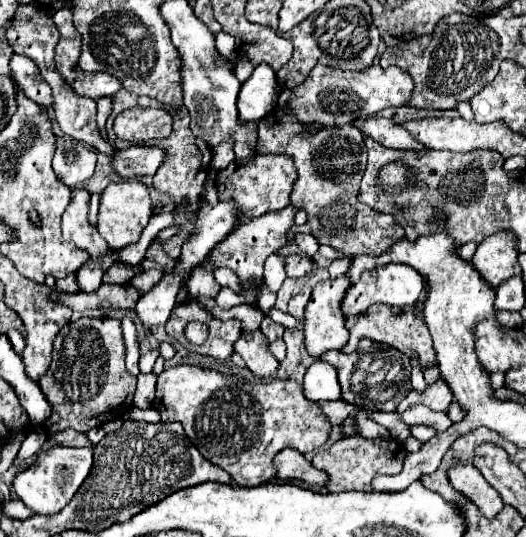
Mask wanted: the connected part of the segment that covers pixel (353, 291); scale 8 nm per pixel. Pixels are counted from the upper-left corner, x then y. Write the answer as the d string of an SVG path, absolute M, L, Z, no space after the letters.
M386 264L382 268L374 268L374 270L366 270L362 272L360 280L354 282L348 290L346 296L342 298L342 314L344 318L352 318L352 316L360 316L368 306L372 304L388 304L388 306L412 306L416 304L420 292L424 288L424 278L420 276L420 272L416 272L410 266L402 266L402 264Z

